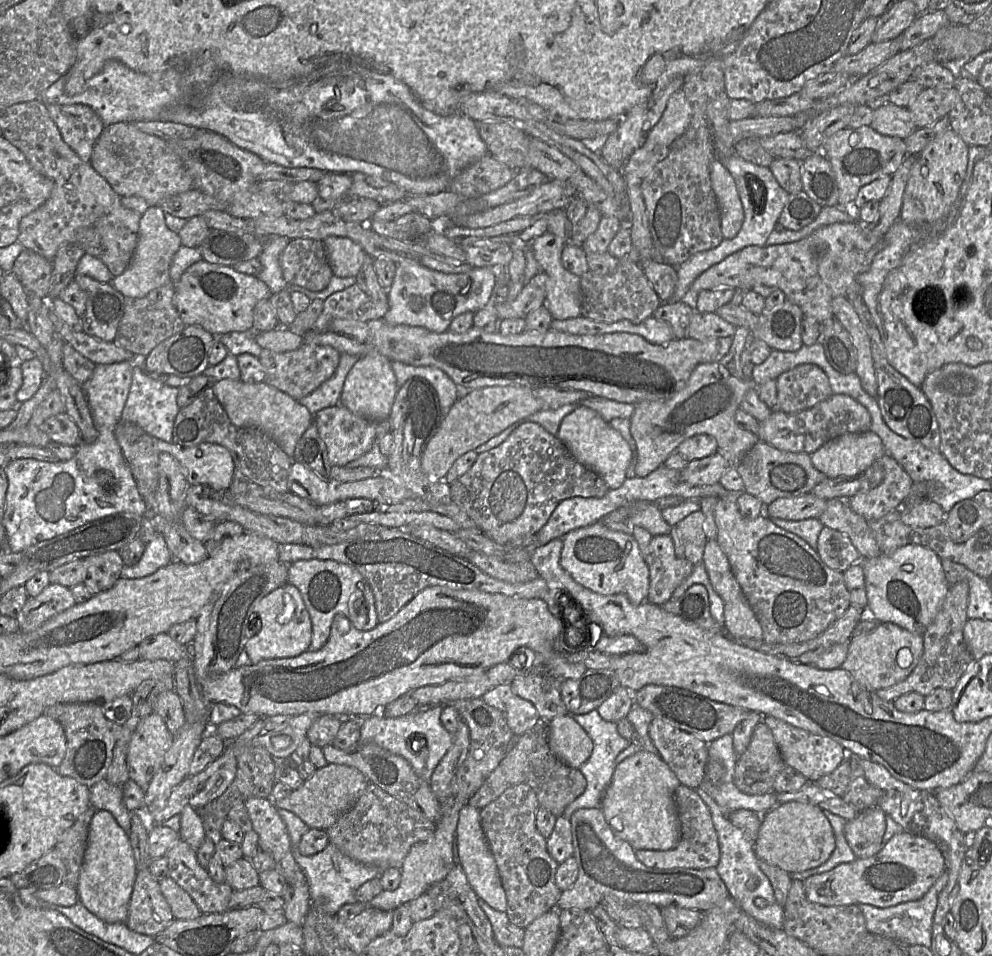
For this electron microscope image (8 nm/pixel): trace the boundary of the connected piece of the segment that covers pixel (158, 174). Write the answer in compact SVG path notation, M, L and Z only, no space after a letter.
M132 122L105 125L93 147L90 163L120 197L142 197L150 206L193 189L185 165L166 140L139 130Z

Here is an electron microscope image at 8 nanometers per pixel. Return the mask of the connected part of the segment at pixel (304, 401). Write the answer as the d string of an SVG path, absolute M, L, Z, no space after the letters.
M347 353L341 354L335 373L313 392L299 399L298 402L306 407L312 415L322 409L337 405L345 379L359 358L361 357Z

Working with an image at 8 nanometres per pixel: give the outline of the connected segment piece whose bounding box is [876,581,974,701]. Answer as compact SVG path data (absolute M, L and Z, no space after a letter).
M966 581L950 586L938 614L923 633L924 650L917 666L904 680L877 690L878 697L884 701L894 701L910 692L917 692L925 697L937 688L953 690L956 687L959 679L974 661L963 638L964 626L968 620L968 596L969 585Z

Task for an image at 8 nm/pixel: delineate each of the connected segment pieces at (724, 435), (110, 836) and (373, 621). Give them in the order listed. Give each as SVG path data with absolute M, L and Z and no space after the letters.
M736 327L729 351L713 362L696 366L687 382L672 396L635 405L630 418L630 433L638 454L636 476L649 475L663 465L679 444L697 434L714 437L718 452L731 466L736 466L759 441L758 436L741 428L735 421L736 410L747 391L753 387L752 381L743 375L740 364L741 353L750 341L750 333L745 327Z
M96 810L88 833L88 843L80 870L79 902L107 923L125 923L138 868L128 834L106 810Z
M298 560L288 564L288 582L300 592L312 623L312 641L308 650L317 651L328 641L334 618L344 615L360 631L375 628L379 622L372 588L354 567L335 560Z

